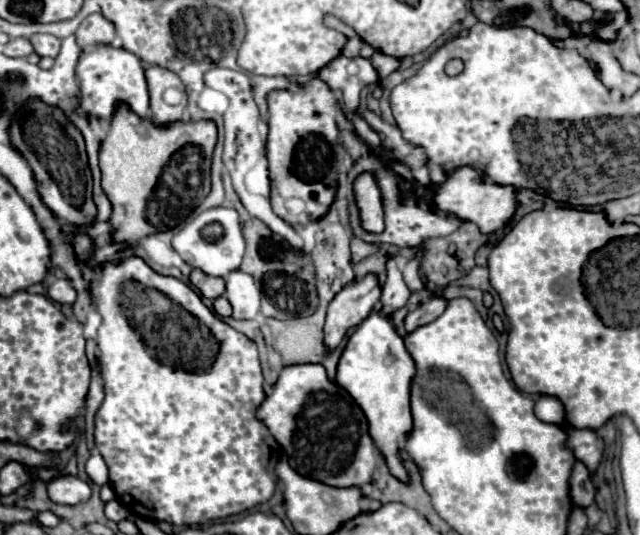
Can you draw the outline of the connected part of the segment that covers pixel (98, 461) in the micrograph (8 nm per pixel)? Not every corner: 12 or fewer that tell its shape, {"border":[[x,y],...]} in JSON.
{"border":[[97,451],[91,453],[85,471],[97,485],[105,485],[107,465]]}

